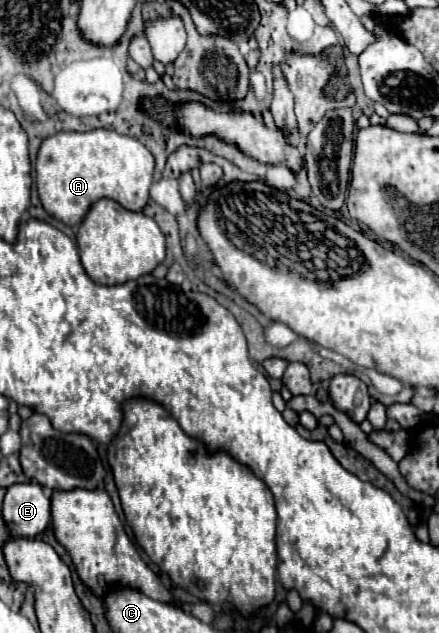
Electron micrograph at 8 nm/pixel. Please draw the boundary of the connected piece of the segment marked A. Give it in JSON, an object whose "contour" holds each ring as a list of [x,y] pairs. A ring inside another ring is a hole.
{"contour":[[[97,128],[91,132],[59,132],[43,140],[37,154],[37,192],[47,214],[77,228],[91,204],[101,198],[119,202],[125,210],[141,212],[149,200],[155,158],[135,138],[115,130]]]}

